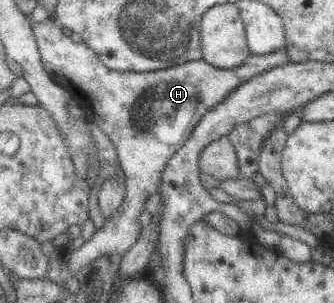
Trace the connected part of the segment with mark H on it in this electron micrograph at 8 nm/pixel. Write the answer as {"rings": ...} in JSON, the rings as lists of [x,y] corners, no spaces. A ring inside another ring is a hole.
{"rings":[[[27,17],[36,39],[40,62],[48,75],[73,95],[86,97],[94,113],[94,124],[113,144],[124,174],[126,192],[120,206],[104,220],[103,226],[78,249],[67,249],[63,255],[68,275],[75,275],[80,267],[91,264],[97,257],[113,255],[120,258],[137,240],[139,215],[145,200],[158,191],[161,173],[167,161],[185,144],[199,119],[229,97],[250,77],[266,69],[289,62],[282,47],[265,55],[251,54],[243,65],[219,69],[206,61],[195,60],[146,72],[122,72],[105,67],[97,54],[82,42],[72,42],[62,32],[62,26],[49,18],[35,22]]]}

